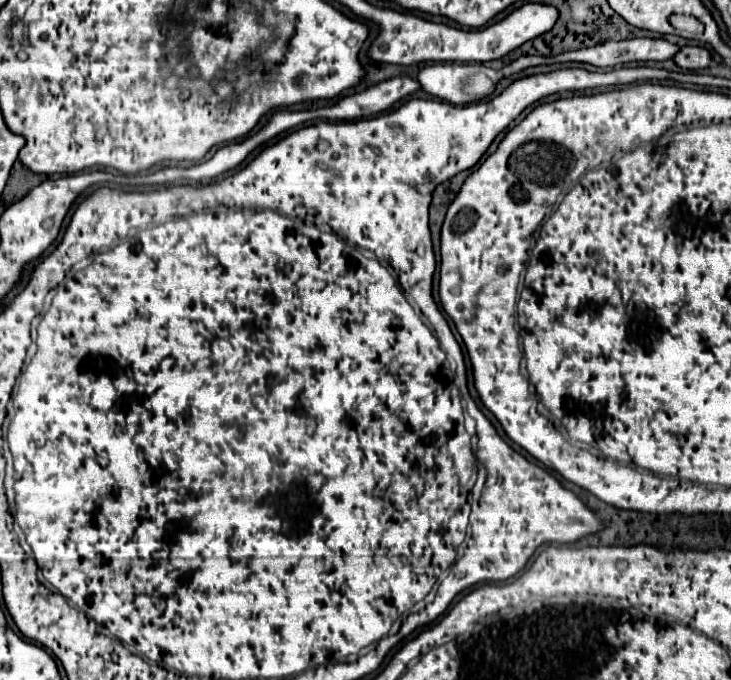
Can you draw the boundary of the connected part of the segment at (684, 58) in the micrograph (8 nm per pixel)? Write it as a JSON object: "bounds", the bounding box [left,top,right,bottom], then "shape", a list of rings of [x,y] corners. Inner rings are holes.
{"bounds":[673,46,711,70],"shape":[[[683,46],[673,60],[683,70],[701,70],[711,64],[711,52],[703,46]]]}

